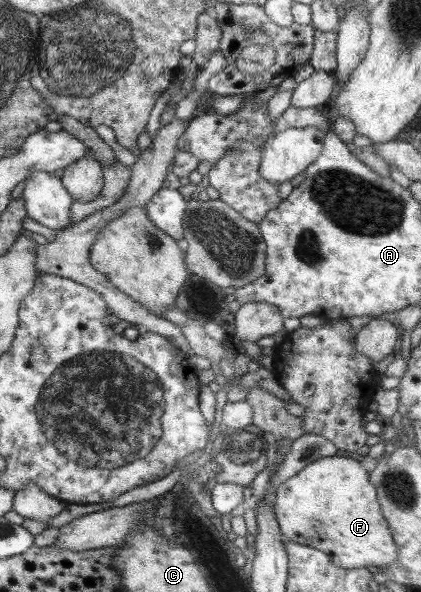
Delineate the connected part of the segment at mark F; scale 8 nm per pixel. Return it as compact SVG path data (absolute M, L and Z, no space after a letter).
M332 456L308 464L293 478L279 484L273 494L273 512L286 539L326 553L339 568L364 568L370 565L379 569L398 560L399 549L388 521L382 516L376 493L369 473L360 466L360 462L352 457Z

